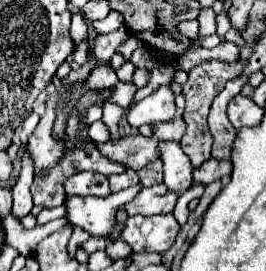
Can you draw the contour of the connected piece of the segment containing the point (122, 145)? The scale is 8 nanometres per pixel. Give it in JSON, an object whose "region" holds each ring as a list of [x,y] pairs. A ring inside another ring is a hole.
{"region":[[[134,134],[134,136],[124,136],[118,142],[104,142],[104,144],[96,144],[98,150],[114,160],[114,162],[122,162],[132,170],[140,170],[142,166],[146,166],[148,162],[158,160],[158,140],[146,138],[142,134]]]}

